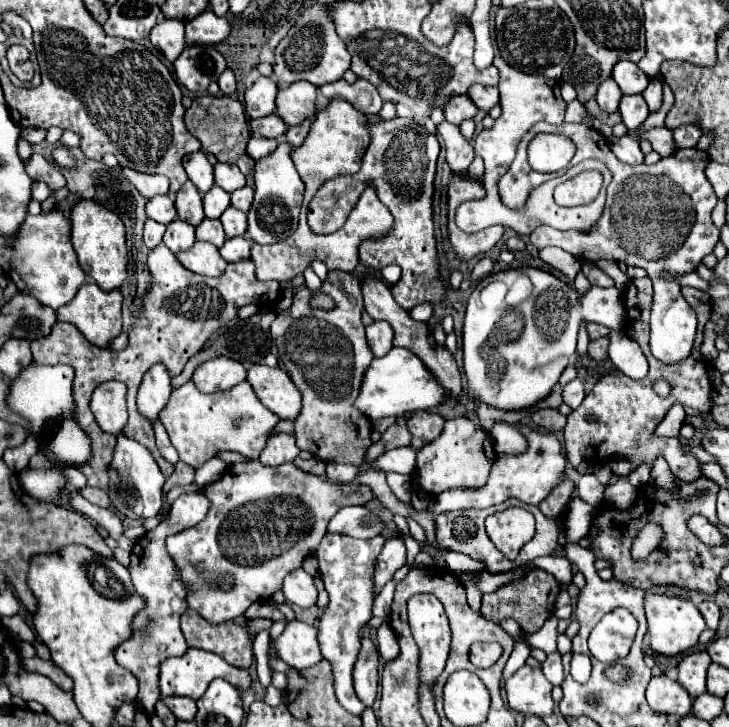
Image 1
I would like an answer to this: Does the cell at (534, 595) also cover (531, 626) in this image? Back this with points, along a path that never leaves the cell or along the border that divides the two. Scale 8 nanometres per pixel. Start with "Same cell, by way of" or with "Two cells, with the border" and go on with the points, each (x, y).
Same cell, by way of (524, 596)

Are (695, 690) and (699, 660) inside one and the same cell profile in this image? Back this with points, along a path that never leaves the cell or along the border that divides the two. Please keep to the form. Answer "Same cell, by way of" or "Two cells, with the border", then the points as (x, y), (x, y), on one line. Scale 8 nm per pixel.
Same cell, by way of (700, 675)

